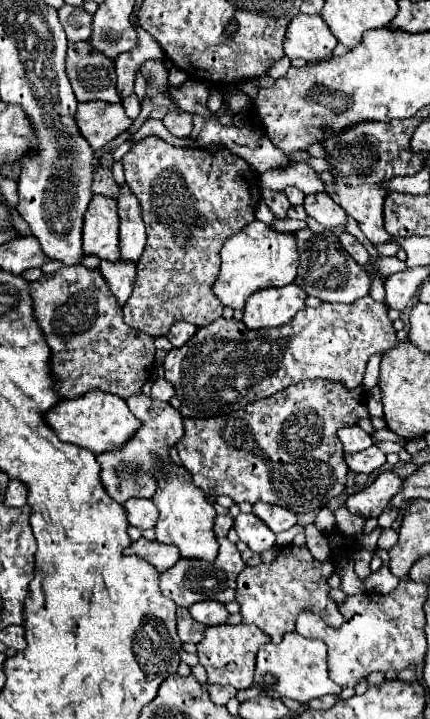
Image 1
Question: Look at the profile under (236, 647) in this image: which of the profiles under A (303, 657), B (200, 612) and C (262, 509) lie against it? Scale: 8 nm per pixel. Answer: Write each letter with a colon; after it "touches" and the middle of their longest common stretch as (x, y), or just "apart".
A: touches (255, 661)
B: touches (215, 624)
C: apart

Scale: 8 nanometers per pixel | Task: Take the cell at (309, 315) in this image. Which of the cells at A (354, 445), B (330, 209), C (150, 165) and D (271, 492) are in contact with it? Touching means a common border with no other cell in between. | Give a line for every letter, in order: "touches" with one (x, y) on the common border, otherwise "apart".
A: apart
B: apart
C: touches (210, 323)
D: touches (274, 393)

